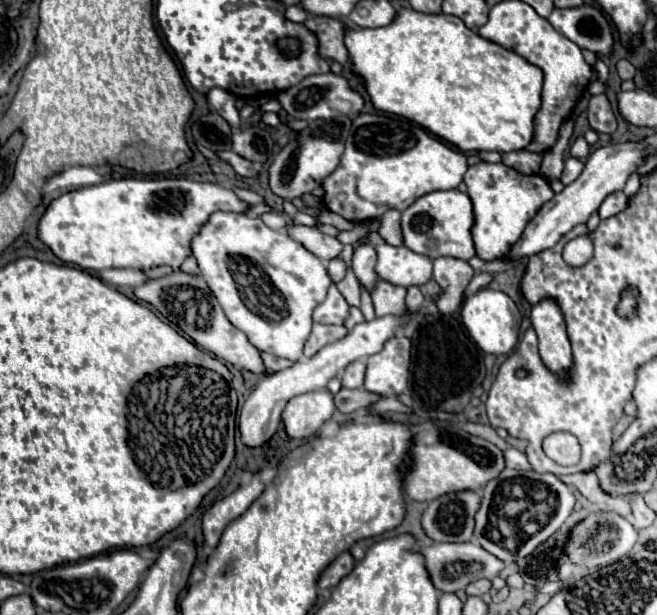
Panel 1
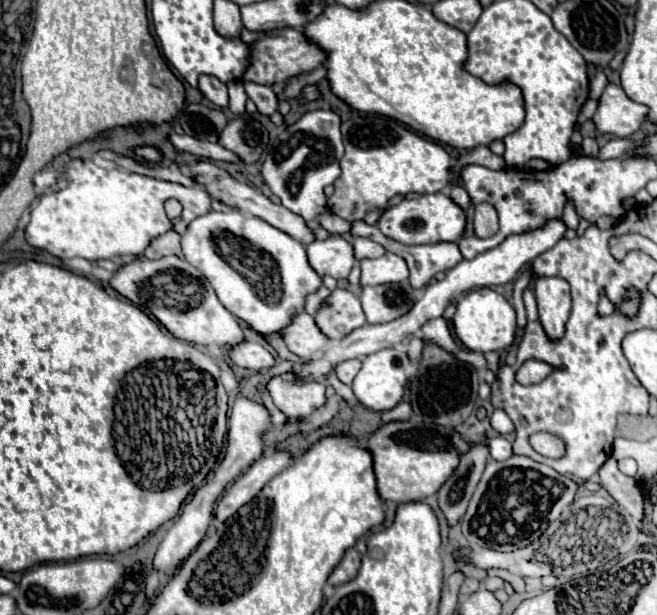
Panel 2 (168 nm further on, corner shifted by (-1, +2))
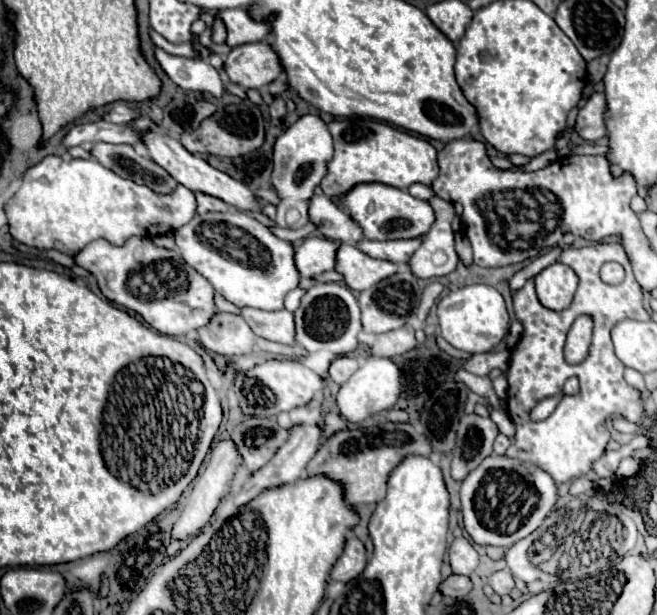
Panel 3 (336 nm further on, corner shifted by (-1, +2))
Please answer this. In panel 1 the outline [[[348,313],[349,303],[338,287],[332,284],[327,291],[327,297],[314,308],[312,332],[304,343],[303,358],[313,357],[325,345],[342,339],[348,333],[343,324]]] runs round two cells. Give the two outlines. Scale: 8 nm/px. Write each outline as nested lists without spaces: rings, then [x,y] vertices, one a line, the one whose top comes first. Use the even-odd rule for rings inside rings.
[[[332,284],[327,291],[327,297],[314,308],[313,322],[324,325],[343,325],[348,313],[349,303],[338,287]]]
[[[312,324],[312,332],[304,343],[303,358],[310,358],[320,352],[325,345],[331,345],[334,341],[342,339],[348,333],[343,325]]]

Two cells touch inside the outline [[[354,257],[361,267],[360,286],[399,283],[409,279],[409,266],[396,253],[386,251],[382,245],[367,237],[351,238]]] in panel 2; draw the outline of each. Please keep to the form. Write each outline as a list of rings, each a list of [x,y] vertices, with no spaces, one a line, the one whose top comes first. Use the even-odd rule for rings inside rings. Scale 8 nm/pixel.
[[[354,237],[351,238],[352,246],[354,249],[354,257],[356,262],[361,262],[364,259],[375,259],[383,256],[386,249],[379,243],[367,239],[367,237]]]
[[[386,253],[375,259],[364,259],[357,263],[361,269],[360,286],[377,286],[384,283],[399,283],[409,279],[409,266],[396,253]]]

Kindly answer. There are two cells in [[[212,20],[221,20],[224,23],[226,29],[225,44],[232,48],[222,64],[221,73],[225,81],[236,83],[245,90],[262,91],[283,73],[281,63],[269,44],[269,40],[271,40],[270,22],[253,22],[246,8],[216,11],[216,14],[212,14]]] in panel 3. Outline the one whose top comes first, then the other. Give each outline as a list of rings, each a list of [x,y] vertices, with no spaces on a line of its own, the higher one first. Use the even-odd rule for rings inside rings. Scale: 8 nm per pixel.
[[[230,8],[216,11],[212,20],[221,20],[225,25],[225,44],[231,48],[247,43],[271,40],[270,22],[253,22],[246,8]]]
[[[264,41],[247,43],[246,45],[238,45],[238,47],[232,48],[229,54],[226,55],[225,61],[223,61],[221,73],[225,81],[236,83],[245,90],[255,89],[262,91],[283,72],[281,63],[279,63],[277,55],[271,49],[269,41]]]

